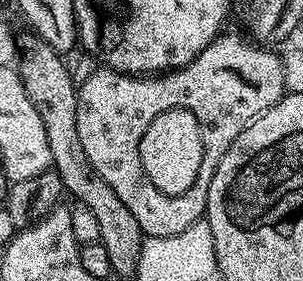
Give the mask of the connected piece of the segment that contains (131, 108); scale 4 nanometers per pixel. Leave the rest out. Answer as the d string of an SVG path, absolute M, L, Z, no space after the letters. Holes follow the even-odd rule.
M228 32L220 33L219 37L215 39L214 42L209 43L205 49L200 52L198 56L196 56L188 66L182 66L179 70L172 70L170 72L160 72L154 76L140 76L138 74L122 74L121 72L117 72L116 70L108 70L106 68L95 68L99 70L95 70L91 75L88 76L84 82L80 81L77 86L77 136L81 136L81 148L85 148L85 156L89 160L89 164L93 164L93 168L99 175L101 176L101 180L105 180L105 184L109 184L109 188L113 188L113 192L117 192L117 196L121 200L121 204L125 204L125 208L129 208L129 212L133 212L133 220L137 220L137 224L143 229L144 235L153 237L153 238L168 238L169 236L177 236L177 232L185 232L185 228L189 228L194 224L195 221L202 219L207 212L207 197L209 196L209 184L213 180L213 172L217 172L217 164L221 164L221 156L225 156L225 152L229 152L229 148L233 144L233 140L237 140L237 136L241 136L241 132L245 132L245 128L249 128L249 124L253 124L253 120L257 120L259 117L263 115L265 111L269 108L273 108L282 98L285 96L285 91L287 90L286 82L285 82L285 72L283 71L283 59L277 53L274 54L274 49L268 48L266 45L260 44L250 37L244 36L242 38L239 34L227 34ZM170 109L189 109L193 112L193 116L197 118L197 124L200 125L201 136L203 137L204 144L204 156L201 159L201 168L200 171L197 172L196 180L193 182L193 186L189 188L188 191L184 192L183 195L166 195L165 192L158 191L157 188L150 183L149 177L146 176L145 172L142 170L141 159L138 156L138 145L141 143L141 136L145 135L145 130L149 127L149 124L153 123L153 120L160 116L163 112L169 112Z

